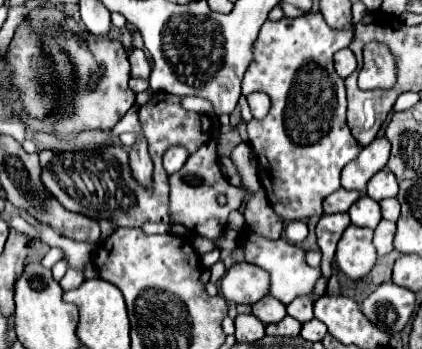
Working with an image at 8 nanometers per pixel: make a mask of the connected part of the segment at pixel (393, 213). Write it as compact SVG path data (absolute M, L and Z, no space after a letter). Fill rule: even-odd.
M384 199L384 201L380 201L380 207L382 207L382 217L384 219L398 221L398 215L400 215L398 199Z

